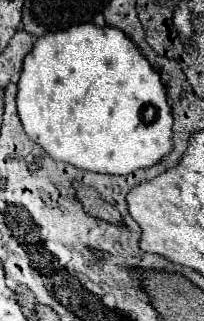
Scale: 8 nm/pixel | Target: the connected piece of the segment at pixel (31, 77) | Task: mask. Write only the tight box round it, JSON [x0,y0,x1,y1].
[16,23,174,175]

